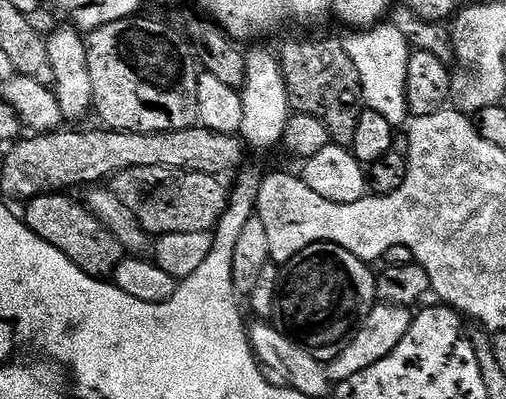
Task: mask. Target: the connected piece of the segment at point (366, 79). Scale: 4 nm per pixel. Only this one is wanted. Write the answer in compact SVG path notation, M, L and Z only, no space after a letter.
M377 24L357 29L349 38L343 39L346 52L354 62L360 77L360 93L367 109L386 116L394 124L405 121L404 113L409 113L408 89L406 88L406 72L408 71L408 55L410 45L408 38L396 26Z

